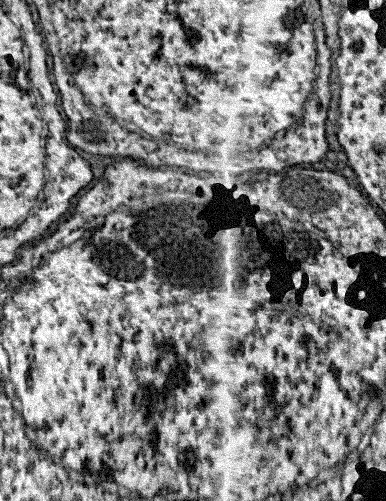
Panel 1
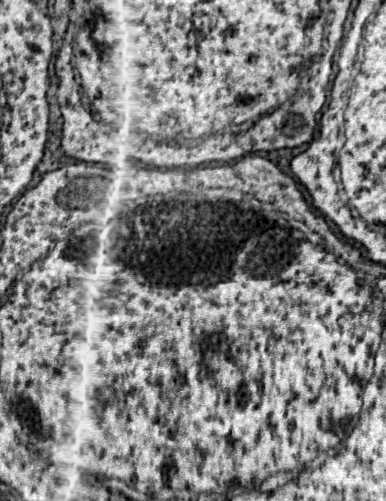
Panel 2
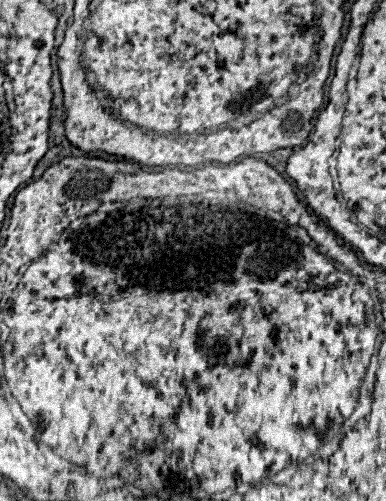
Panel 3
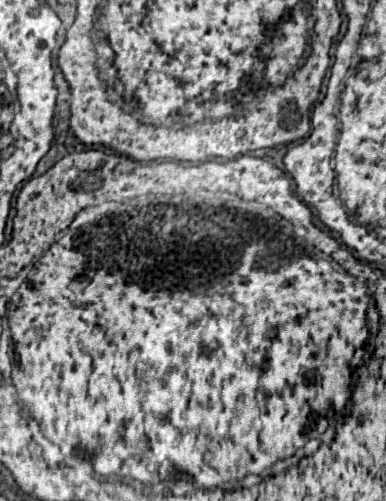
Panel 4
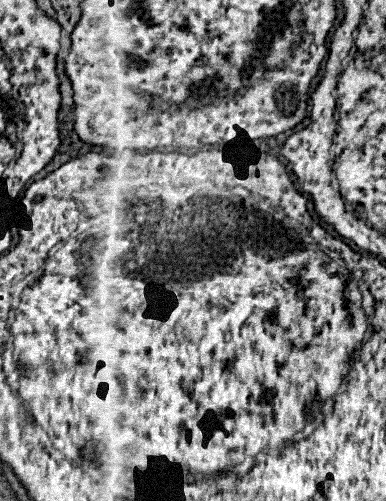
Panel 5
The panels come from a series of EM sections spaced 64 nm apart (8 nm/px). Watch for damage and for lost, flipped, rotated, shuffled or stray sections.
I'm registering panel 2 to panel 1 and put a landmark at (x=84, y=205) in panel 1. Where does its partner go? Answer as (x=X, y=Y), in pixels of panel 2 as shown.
(x=302, y=205)

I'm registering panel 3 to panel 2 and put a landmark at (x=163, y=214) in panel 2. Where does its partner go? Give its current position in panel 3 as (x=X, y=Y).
(x=163, y=219)

